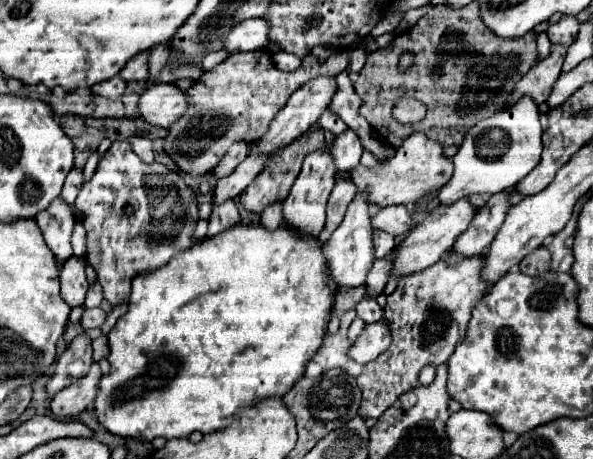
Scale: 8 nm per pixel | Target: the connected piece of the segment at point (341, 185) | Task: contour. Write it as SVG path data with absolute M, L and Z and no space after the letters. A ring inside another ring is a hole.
M340 178L328 198L328 218L326 218L324 234L332 234L336 230L354 196L356 196L356 186L350 182L350 178Z

